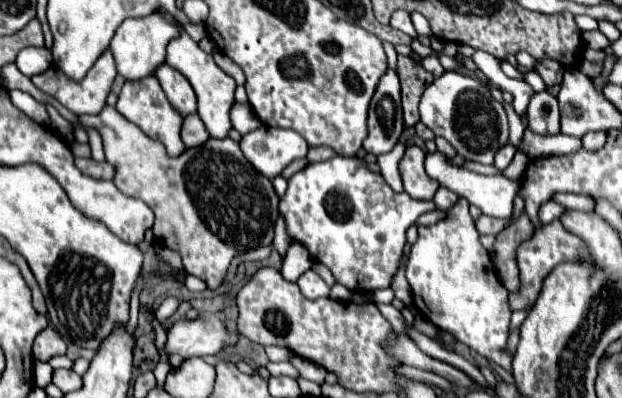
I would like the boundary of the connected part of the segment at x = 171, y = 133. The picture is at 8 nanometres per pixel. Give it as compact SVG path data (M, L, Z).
M154 76L150 78L140 78L140 80L128 80L122 86L122 94L118 96L116 102L116 110L128 118L132 124L136 124L144 134L148 134L154 140L160 140L166 146L166 152L170 156L178 156L180 152L186 150L186 146L182 146L182 138L180 138L180 128L182 128L182 116L174 110L174 106L168 102L164 90L160 88L158 80Z

